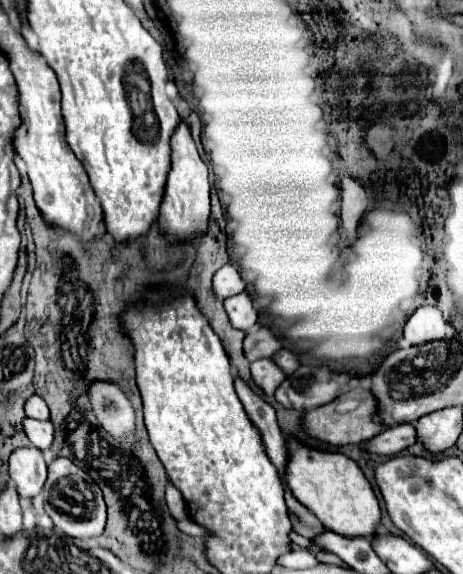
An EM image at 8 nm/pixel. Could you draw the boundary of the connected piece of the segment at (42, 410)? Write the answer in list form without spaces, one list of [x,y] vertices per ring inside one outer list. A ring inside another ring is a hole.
[[[33,395],[27,399],[25,413],[27,413],[27,417],[33,417],[33,419],[49,419],[49,407],[47,407],[47,403],[43,403],[43,399],[39,395]]]

